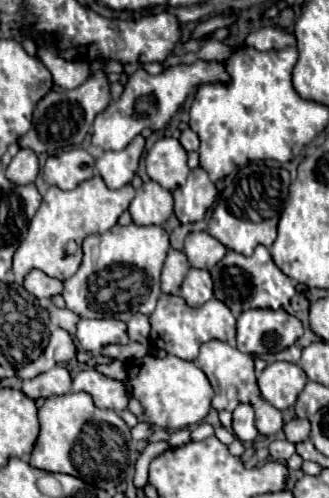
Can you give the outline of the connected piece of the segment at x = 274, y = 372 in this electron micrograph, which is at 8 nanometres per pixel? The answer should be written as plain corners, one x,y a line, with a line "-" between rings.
273,362
269,364
259,380
261,396
279,410
295,404
303,386
307,384
307,374
293,362

